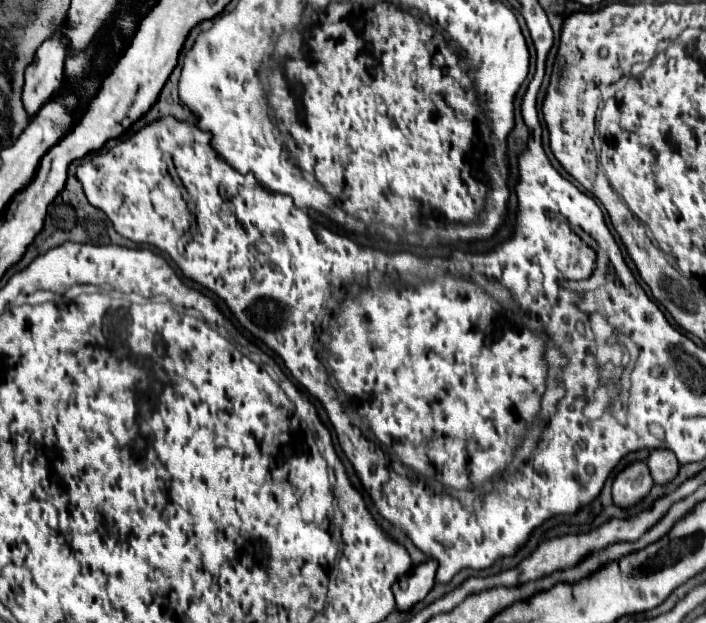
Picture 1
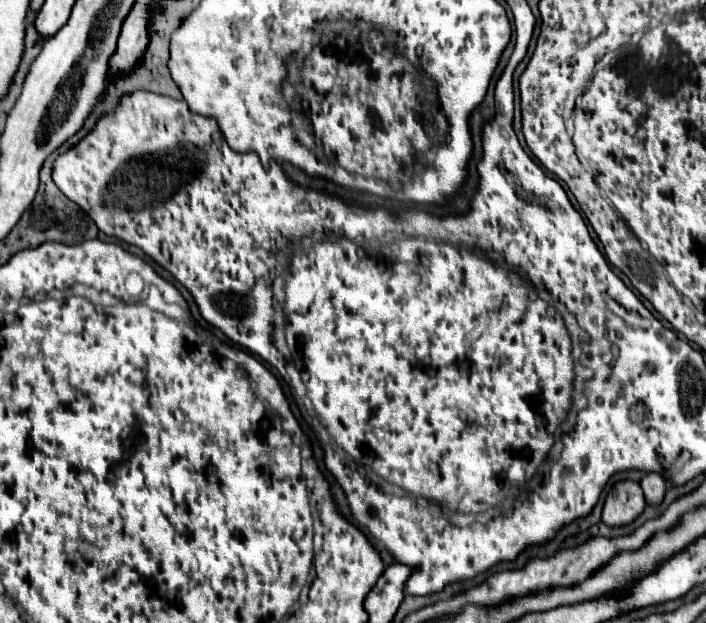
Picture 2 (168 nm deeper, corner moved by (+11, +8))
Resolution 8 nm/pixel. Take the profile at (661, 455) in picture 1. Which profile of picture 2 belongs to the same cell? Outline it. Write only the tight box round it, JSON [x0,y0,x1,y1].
[641,474,667,506]

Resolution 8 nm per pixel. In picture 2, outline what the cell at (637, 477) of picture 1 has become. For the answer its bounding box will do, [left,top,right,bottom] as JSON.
[603,480,645,526]

